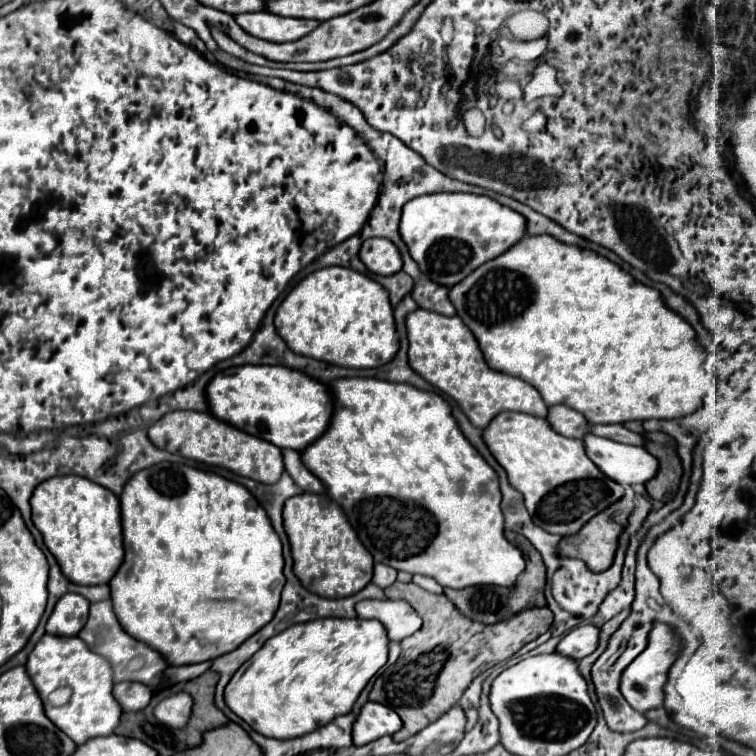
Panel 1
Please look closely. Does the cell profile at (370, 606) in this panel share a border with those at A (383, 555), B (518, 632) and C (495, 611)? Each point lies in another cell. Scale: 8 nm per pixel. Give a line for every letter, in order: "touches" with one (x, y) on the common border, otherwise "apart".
A: apart
B: touches (413, 610)
C: apart

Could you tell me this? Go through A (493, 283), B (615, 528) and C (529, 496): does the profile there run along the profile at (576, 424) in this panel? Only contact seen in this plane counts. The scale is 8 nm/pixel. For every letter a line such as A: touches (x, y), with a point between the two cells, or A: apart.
A: touches (571, 408)
B: apart
C: touches (559, 432)

